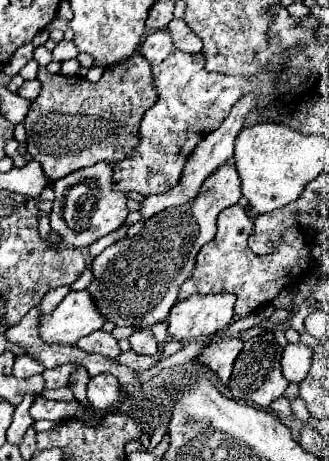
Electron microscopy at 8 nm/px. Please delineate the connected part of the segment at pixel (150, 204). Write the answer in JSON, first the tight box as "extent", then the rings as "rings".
{"extent":[140,95,258,219],"rings":[[[246,95],[240,103],[236,103],[236,107],[232,107],[232,113],[224,119],[224,123],[222,123],[216,131],[212,131],[212,133],[196,147],[196,151],[192,153],[192,157],[188,159],[188,163],[186,163],[186,167],[184,167],[184,175],[182,175],[180,183],[178,183],[172,191],[166,191],[164,195],[148,195],[148,197],[142,199],[142,203],[140,203],[140,215],[142,215],[142,219],[148,219],[148,217],[156,215],[158,211],[164,211],[164,209],[168,209],[168,207],[176,207],[176,205],[180,205],[180,203],[184,203],[184,201],[188,201],[188,199],[194,199],[194,197],[198,195],[198,191],[200,191],[200,187],[202,187],[202,183],[204,183],[204,179],[206,179],[212,171],[216,171],[216,167],[220,167],[222,163],[226,163],[226,161],[232,159],[232,155],[234,155],[234,139],[236,139],[236,135],[238,135],[240,129],[242,129],[244,113],[250,111],[256,103],[258,103],[258,95]]]}

